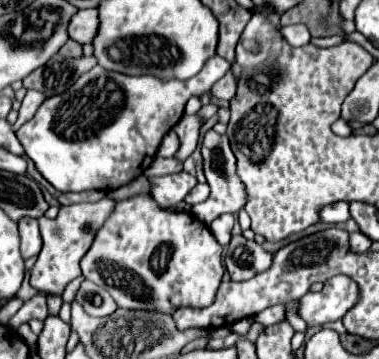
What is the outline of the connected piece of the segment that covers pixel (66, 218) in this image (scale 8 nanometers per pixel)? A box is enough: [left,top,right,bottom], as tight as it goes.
[31,198,115,294]

